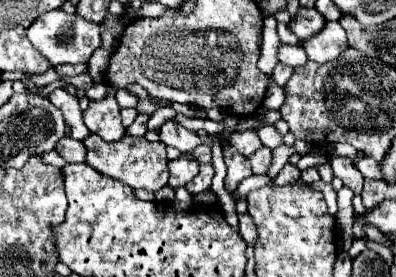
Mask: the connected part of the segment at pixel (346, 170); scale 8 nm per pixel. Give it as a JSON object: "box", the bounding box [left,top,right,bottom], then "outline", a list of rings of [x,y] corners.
{"box":[330,156,364,194],"outline":[[[332,156],[330,158],[330,166],[334,170],[334,176],[340,178],[344,182],[344,186],[348,186],[354,194],[360,194],[362,192],[362,182],[364,182],[364,176],[358,172],[358,168],[354,166],[352,158],[346,158],[346,156]]]}

